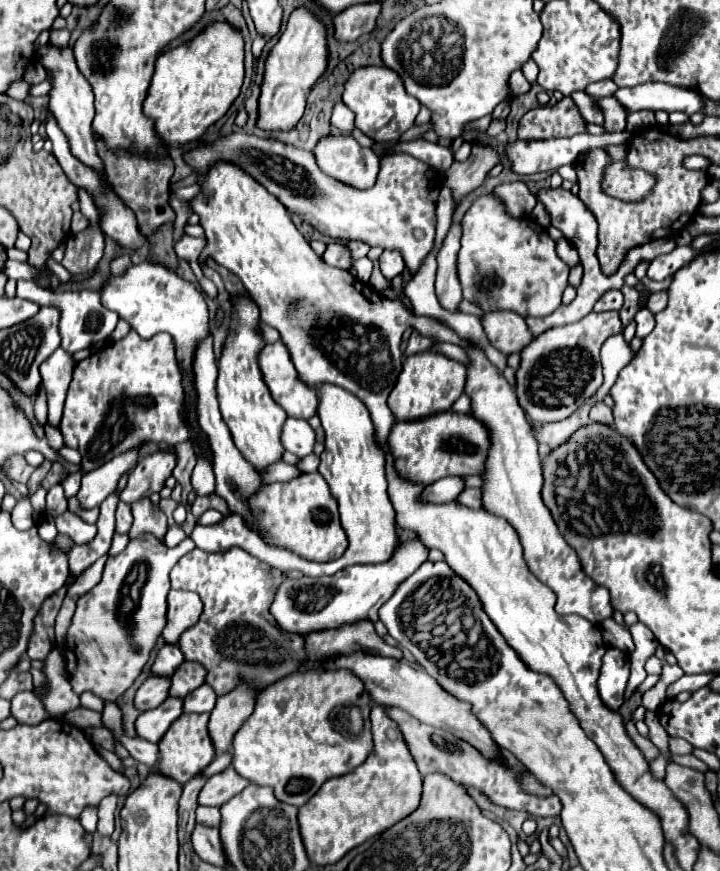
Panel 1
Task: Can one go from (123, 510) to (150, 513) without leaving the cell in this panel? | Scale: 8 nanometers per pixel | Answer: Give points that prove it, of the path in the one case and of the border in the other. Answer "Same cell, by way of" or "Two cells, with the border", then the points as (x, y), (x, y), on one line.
Two cells, with the border (128, 533), (133, 523), (132, 505)

